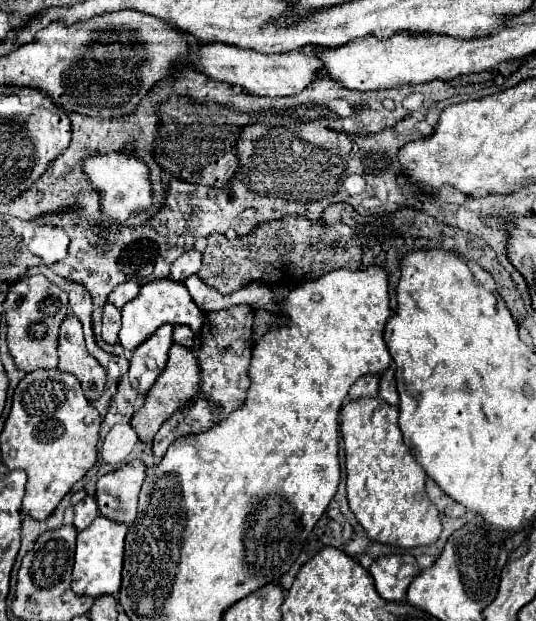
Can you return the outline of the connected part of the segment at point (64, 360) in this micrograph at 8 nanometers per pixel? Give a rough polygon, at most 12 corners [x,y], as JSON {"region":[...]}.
{"region":[[82,323],[60,325],[58,367],[72,373],[88,401],[106,387],[106,371],[86,351]]}

